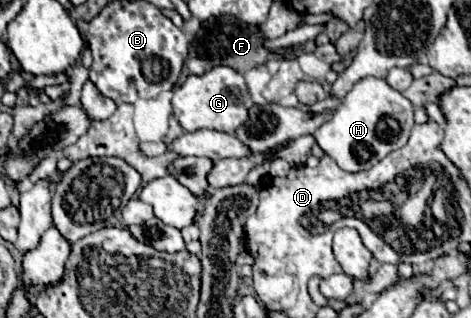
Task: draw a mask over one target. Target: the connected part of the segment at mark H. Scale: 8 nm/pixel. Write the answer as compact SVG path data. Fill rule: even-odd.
M362 78L344 96L342 104L336 108L332 118L324 122L314 138L320 148L330 154L336 164L346 172L360 172L372 168L390 152L402 148L408 142L410 130L414 126L414 108L408 98L398 90L388 86L382 78Z

